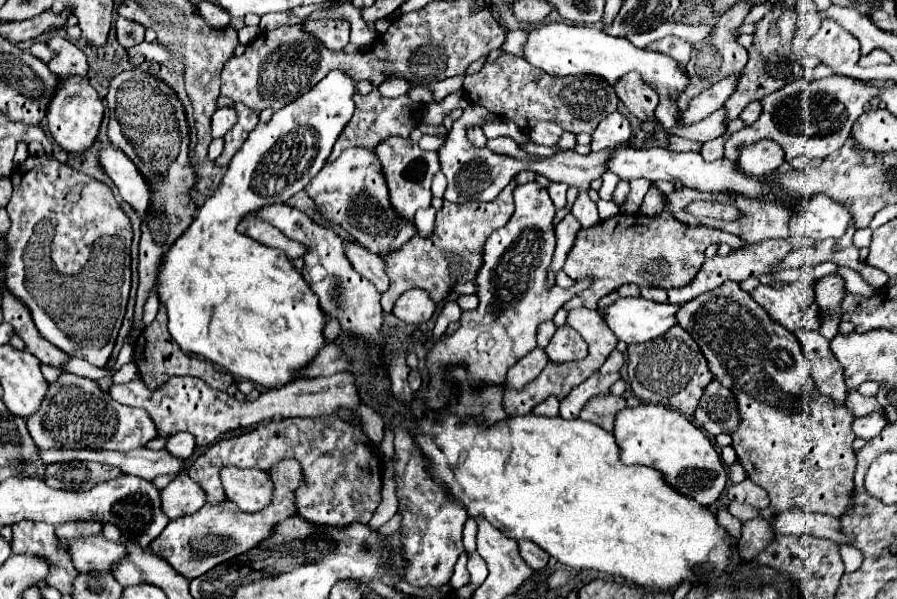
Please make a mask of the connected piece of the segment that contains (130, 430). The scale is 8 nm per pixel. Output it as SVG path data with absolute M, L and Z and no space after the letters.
M62 373L40 403L40 411L26 419L32 439L40 449L118 449L130 451L144 447L156 437L156 427L144 409L120 405L110 399L96 381Z

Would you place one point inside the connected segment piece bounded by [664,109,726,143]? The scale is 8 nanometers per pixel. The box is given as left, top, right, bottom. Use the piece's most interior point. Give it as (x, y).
(714, 125)

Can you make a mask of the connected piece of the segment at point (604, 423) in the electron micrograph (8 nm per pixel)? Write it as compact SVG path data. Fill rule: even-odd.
M606 393L604 397L592 397L592 401L588 401L588 405L584 405L584 409L580 411L580 419L596 423L606 431L612 431L614 417L624 407L626 407L624 397L616 397L612 393Z

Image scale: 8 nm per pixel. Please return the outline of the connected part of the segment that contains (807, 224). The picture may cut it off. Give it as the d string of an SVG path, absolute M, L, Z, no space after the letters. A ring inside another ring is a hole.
M816 195L804 205L796 207L794 217L790 219L792 235L812 237L816 241L840 239L850 223L850 213L842 205L830 201L826 195Z

